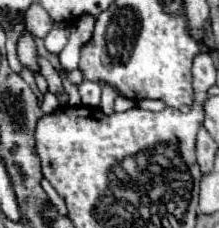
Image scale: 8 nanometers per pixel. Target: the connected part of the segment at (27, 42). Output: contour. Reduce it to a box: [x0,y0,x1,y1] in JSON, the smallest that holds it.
[16,29,42,73]

